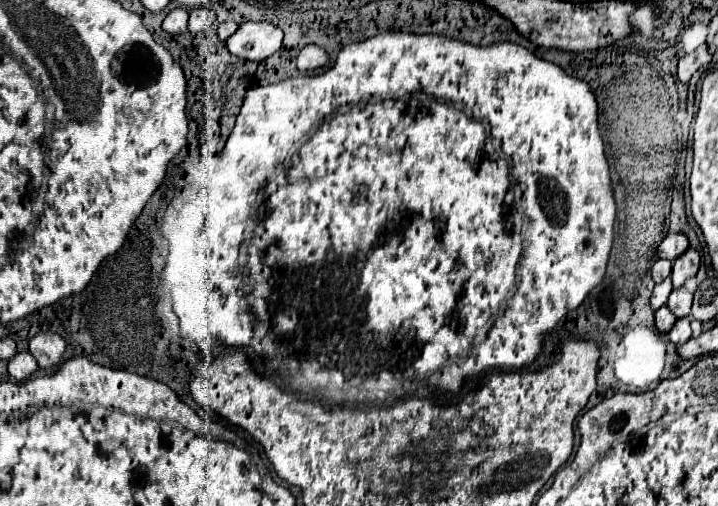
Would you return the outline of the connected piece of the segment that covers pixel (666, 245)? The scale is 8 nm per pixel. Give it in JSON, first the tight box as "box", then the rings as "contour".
{"box":[657,232,689,260],"contour":[[[669,232],[669,234],[661,240],[661,244],[659,244],[659,248],[657,248],[657,256],[659,256],[659,258],[667,258],[667,260],[675,260],[675,258],[679,258],[687,248],[689,248],[689,240],[687,240],[685,234],[673,234],[673,232]]]}

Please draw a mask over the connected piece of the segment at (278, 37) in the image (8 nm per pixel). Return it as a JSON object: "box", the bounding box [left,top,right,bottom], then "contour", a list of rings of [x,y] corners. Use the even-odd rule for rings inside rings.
{"box":[227,22,283,60],"contour":[[[243,22],[239,30],[227,38],[227,50],[245,60],[265,60],[281,50],[283,32],[269,22]]]}

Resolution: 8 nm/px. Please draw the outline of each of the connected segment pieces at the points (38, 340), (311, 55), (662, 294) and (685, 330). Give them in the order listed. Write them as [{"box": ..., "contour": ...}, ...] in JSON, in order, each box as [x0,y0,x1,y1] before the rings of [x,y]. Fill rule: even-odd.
[{"box":[29,334,65,368],"contour":[[[37,334],[29,340],[29,352],[37,360],[39,368],[53,368],[61,362],[65,352],[65,340],[59,334]]]},{"box":[297,44,329,72],"contour":[[[307,44],[297,56],[297,68],[303,72],[317,70],[327,64],[329,64],[329,54],[321,46],[315,46],[315,44]]]},{"box":[651,278,673,310],"contour":[[[665,278],[663,282],[655,284],[653,296],[651,296],[651,308],[653,308],[653,310],[659,310],[659,308],[667,302],[667,296],[669,296],[671,290],[673,290],[673,286],[671,286],[671,278]]]},{"box":[669,318,691,346],"contour":[[[679,318],[679,320],[675,322],[675,326],[671,328],[671,332],[669,332],[669,340],[679,346],[679,344],[685,344],[689,338],[691,338],[689,318]]]}]

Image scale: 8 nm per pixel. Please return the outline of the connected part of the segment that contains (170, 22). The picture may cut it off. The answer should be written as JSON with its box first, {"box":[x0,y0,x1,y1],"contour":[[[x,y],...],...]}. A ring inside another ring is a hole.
{"box":[163,8,187,34],"contour":[[[175,8],[163,20],[163,30],[169,34],[185,34],[187,32],[187,10]]]}

